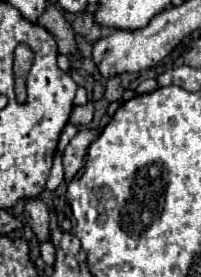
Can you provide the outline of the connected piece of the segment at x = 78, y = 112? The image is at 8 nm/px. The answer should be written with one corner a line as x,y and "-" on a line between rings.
87,103
83,107
73,107
69,123
71,125
83,125
83,123
89,123
91,119
93,119
93,103

